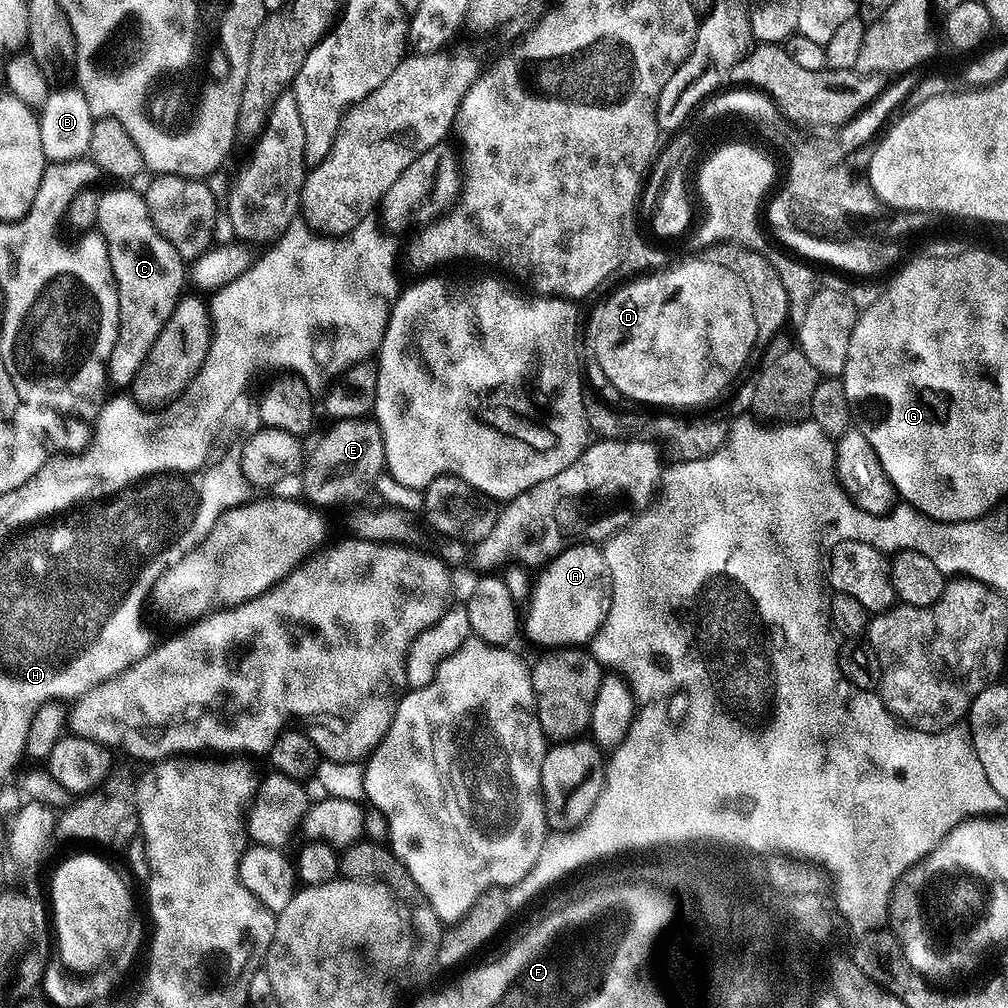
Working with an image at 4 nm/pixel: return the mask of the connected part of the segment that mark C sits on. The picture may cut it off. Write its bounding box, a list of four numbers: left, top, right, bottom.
[96,188,186,390]

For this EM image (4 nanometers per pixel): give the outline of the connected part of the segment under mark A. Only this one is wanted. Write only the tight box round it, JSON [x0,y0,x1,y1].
[522,544,612,650]

